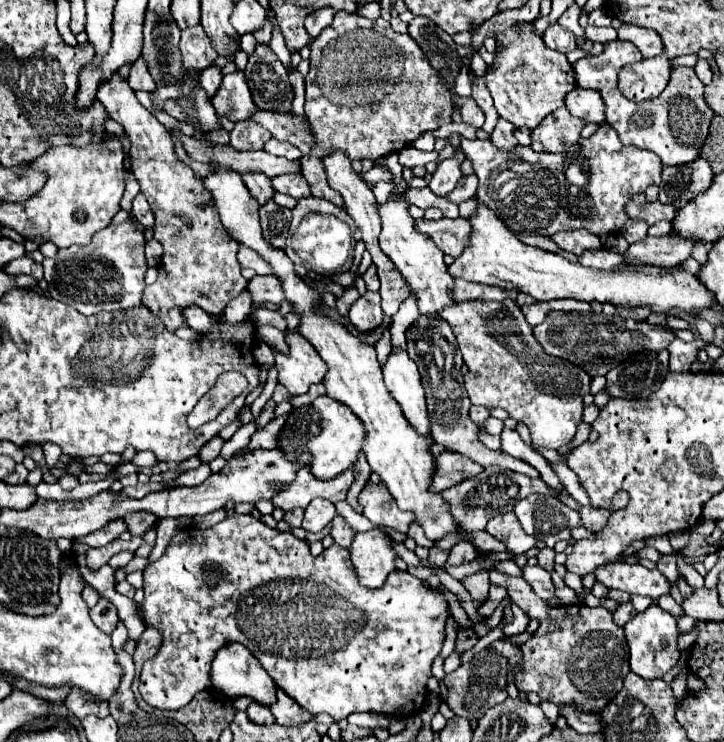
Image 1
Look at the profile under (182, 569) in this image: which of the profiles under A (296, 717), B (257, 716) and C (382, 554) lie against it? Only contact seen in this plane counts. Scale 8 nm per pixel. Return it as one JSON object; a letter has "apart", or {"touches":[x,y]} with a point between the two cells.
{"A":{"touches":[294,700]},"B":"apart","C":{"touches":[355,573]}}

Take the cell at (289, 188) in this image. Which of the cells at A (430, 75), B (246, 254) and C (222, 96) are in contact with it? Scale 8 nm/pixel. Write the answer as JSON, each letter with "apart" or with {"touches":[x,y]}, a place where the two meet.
{"A":{"touches":[307,182]},"B":"apart","C":"apart"}

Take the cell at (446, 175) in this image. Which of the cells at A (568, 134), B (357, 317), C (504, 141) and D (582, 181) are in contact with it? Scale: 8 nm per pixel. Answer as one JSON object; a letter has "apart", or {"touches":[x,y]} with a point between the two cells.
{"A":"apart","B":"apart","C":"apart","D":{"touches":[460,150]}}

